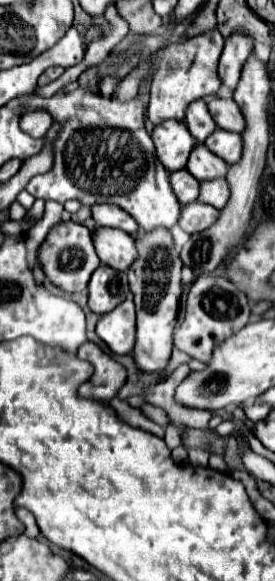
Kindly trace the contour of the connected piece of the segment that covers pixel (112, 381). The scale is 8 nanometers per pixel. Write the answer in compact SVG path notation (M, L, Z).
M84 342L78 348L76 356L88 360L94 366L92 378L78 388L80 396L110 402L126 382L126 368L110 358L106 352L102 352L100 346L96 346L94 342Z

